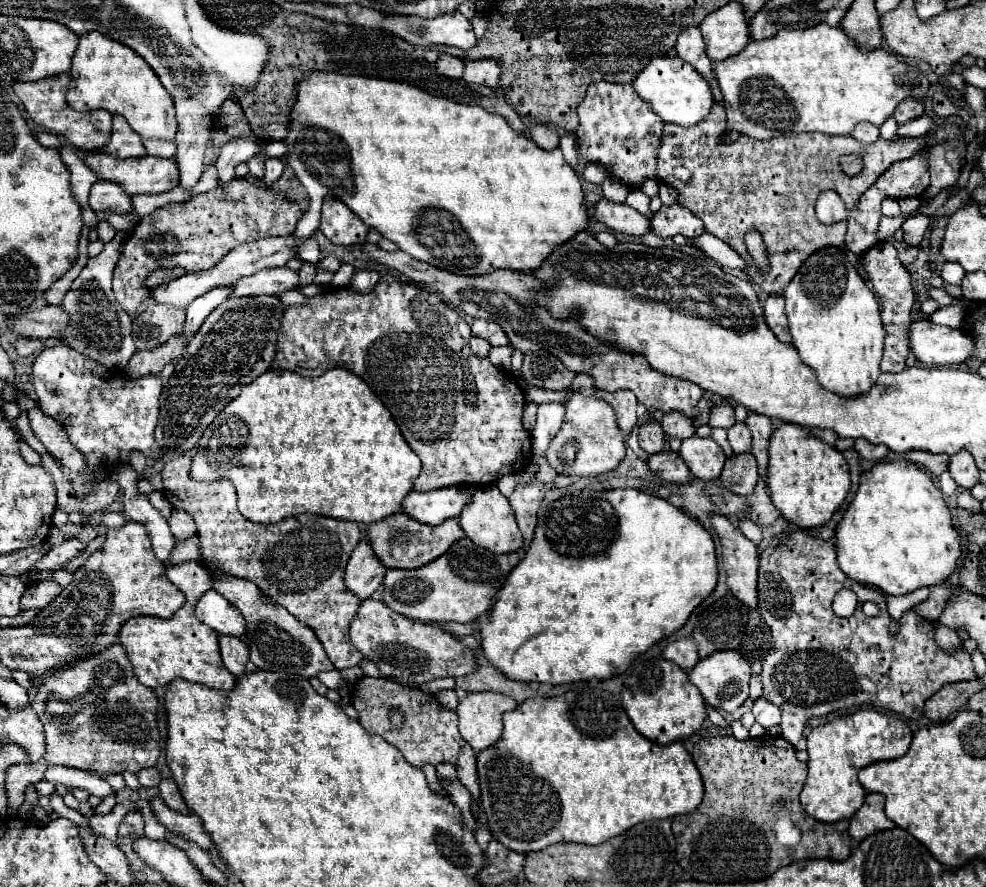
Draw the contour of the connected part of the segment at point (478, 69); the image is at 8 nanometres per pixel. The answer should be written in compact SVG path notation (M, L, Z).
M491 58L483 60L465 60L465 70L463 70L463 80L473 82L473 84L483 84L495 88L499 82L499 66Z

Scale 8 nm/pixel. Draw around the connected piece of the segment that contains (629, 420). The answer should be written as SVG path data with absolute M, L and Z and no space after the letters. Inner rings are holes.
M599 390L599 398L609 402L617 412L617 422L623 432L629 432L637 426L637 398L631 390L617 390L617 392L603 392Z

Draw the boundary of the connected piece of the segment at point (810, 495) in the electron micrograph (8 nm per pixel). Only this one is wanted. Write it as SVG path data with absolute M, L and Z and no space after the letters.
M781 424L769 438L767 488L777 510L799 528L825 524L841 506L849 492L851 480L843 454L821 442L799 424Z

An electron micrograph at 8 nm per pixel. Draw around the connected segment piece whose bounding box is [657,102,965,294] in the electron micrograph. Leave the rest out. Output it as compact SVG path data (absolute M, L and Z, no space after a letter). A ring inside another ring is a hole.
M715 102L709 116L695 126L679 128L675 124L665 124L657 152L657 176L679 192L677 202L701 218L705 232L727 242L745 262L749 262L743 244L745 232L751 228L761 232L769 252L771 270L763 276L755 266L747 266L743 272L767 294L783 290L795 276L795 270L799 270L815 250L843 244L847 224L839 222L823 226L815 216L815 200L821 190L835 190L845 206L851 208L861 198L863 190L867 190L893 162L917 156L933 144L965 140L957 124L943 124L935 132L919 138L879 138L873 144L863 144L853 136L835 138L827 134L789 134L769 140L741 136L735 144L723 144L721 132L725 124L723 102ZM677 146L683 148L679 158L673 156L673 148ZM845 154L863 162L859 174L849 176L841 170L841 158ZM683 170L687 178L683 178Z

